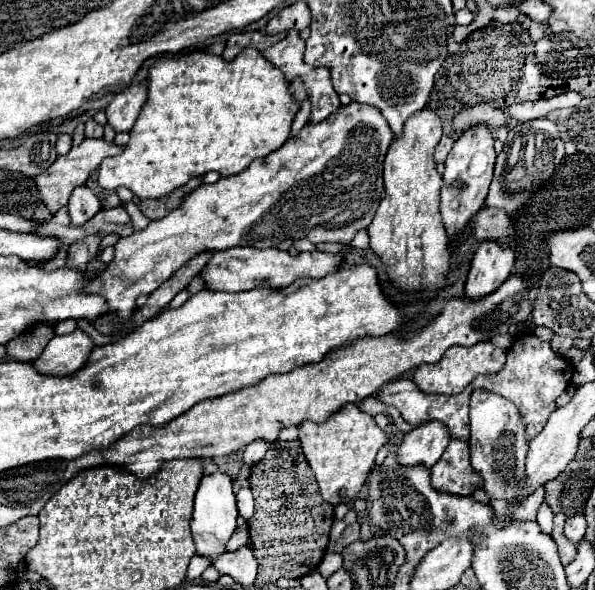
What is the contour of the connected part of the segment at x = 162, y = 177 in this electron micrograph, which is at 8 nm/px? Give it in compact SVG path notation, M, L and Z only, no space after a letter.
M252 47L244 49L232 63L206 51L158 59L150 67L148 81L148 103L142 107L142 113L130 131L130 143L124 153L104 159L98 169L98 185L102 189L114 191L118 187L128 187L140 199L164 199L174 189L186 185L194 177L206 175L208 171L236 175L252 161L266 159L286 143L292 121L300 109L282 71L270 65L268 59Z

